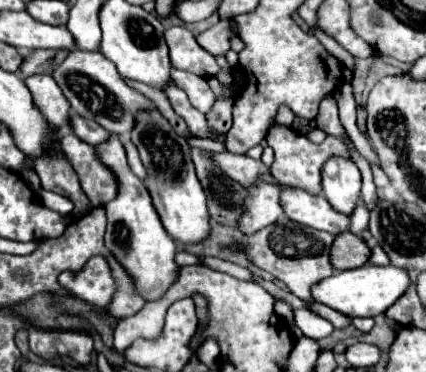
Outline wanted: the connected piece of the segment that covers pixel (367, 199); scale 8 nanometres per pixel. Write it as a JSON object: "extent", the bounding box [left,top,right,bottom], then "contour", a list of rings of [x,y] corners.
{"extent":[353,148,377,210],"contour":[[[353,148],[355,152],[355,162],[361,170],[362,186],[361,186],[361,198],[363,202],[367,204],[367,210],[369,208],[375,208],[375,202],[377,202],[377,192],[375,192],[375,184],[373,184],[373,174],[371,174],[371,166],[359,156],[359,152]]]}

